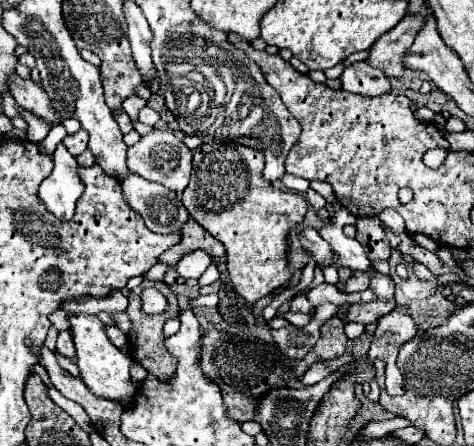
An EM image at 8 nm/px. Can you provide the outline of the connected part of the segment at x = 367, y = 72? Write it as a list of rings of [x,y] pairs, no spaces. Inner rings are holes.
[[[367,61],[349,65],[339,79],[343,89],[349,93],[361,93],[361,95],[373,97],[373,95],[383,95],[389,91],[389,81],[383,75],[383,71],[369,67]]]

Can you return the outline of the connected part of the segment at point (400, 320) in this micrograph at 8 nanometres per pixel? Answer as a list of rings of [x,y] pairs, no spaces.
[[[395,307],[389,315],[383,315],[377,321],[377,331],[369,349],[369,363],[373,365],[375,359],[383,359],[387,365],[395,365],[399,347],[415,335],[417,329],[413,319],[409,317],[409,311],[405,307]]]

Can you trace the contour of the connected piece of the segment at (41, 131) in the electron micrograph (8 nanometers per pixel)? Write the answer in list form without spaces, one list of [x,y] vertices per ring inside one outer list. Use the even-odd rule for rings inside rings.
[[[21,113],[21,117],[27,122],[28,127],[26,129],[28,140],[33,143],[41,142],[48,134],[51,126],[45,123],[43,119],[39,119],[32,113]]]

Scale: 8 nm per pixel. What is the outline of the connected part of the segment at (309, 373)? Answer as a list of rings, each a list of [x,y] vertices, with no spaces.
[[[315,363],[315,365],[311,365],[311,367],[305,371],[305,375],[301,377],[301,381],[303,381],[303,385],[315,385],[315,383],[319,383],[321,379],[325,379],[329,373],[331,373],[331,369],[329,369],[325,363]]]

